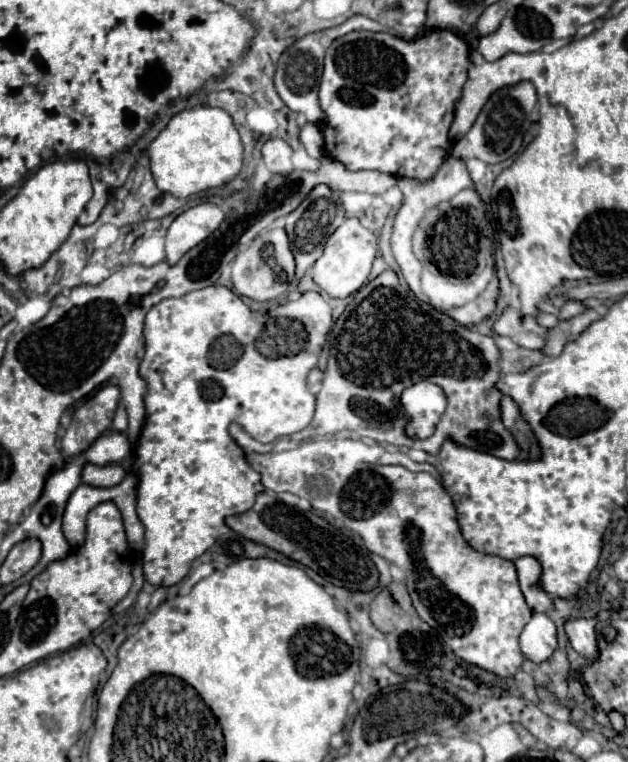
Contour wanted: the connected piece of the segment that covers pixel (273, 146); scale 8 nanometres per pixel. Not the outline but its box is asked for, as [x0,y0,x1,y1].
[262,137,294,175]

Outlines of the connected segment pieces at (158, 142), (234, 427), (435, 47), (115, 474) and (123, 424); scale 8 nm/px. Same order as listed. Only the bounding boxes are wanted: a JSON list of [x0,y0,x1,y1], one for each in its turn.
[[146,105,242,197],[230,423,282,453],[318,29,470,181],[82,465,126,487],[112,405,128,431]]

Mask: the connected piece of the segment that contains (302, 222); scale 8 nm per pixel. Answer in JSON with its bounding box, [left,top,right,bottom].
[286,187,344,279]

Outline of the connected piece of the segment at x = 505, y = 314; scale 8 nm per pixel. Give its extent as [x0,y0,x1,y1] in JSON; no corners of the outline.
[492,307,546,349]

